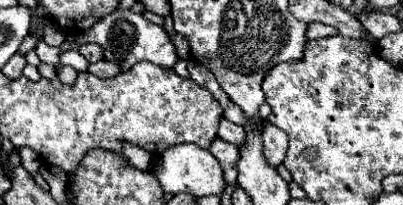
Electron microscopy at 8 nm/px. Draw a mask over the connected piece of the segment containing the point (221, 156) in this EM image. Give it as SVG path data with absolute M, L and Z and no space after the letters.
M215 140L215 144L211 144L211 154L215 154L215 158L219 160L223 172L225 172L225 180L227 184L235 184L237 182L237 162L239 162L239 150L233 144L227 144L223 140Z

